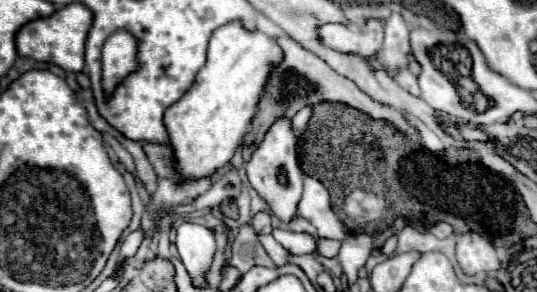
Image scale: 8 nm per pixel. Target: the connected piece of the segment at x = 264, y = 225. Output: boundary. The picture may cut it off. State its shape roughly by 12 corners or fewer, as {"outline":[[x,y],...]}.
{"outline":[[257,213],[251,225],[259,235],[271,233],[267,213]]}

